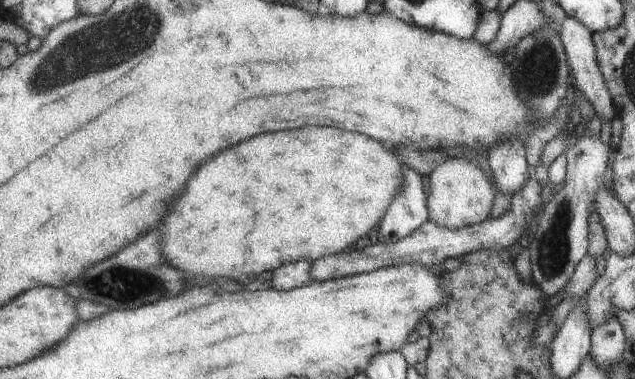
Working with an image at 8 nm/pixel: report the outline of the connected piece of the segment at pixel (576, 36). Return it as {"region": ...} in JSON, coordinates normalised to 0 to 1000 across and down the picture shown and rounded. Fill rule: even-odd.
{"region":[[[891,42],[880,63],[880,98],[887,111],[887,127],[893,129],[894,172],[899,172],[899,190],[906,235],[915,240],[923,266],[929,269],[937,301],[948,319],[962,319],[972,303],[962,251],[951,224],[937,148],[937,124],[931,106],[931,82],[907,47]]]}

